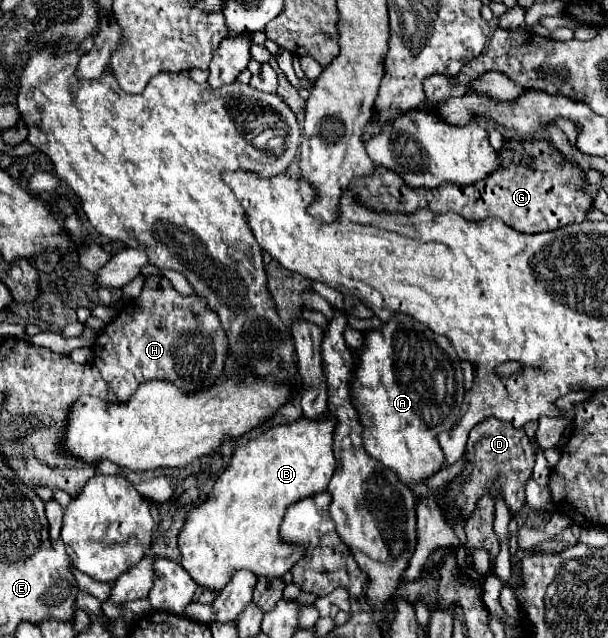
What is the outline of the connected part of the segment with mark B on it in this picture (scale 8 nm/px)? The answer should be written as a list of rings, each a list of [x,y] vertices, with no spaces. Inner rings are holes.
[[[331,412],[327,414],[327,418],[321,420],[299,418],[289,422],[287,426],[275,426],[255,440],[237,444],[233,460],[227,470],[215,480],[213,492],[189,510],[187,520],[179,532],[181,566],[191,574],[197,586],[221,592],[237,570],[251,570],[257,578],[281,578],[303,556],[303,548],[287,546],[281,542],[279,526],[287,506],[305,496],[327,490],[327,484],[333,476],[331,434],[335,422],[337,420]]]

